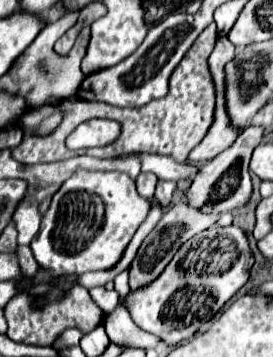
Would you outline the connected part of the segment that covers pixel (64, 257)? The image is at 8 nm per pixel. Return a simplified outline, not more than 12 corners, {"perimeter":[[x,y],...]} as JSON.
{"perimeter":[[79,170],[31,242],[51,274],[119,262],[151,206],[127,174]]}

